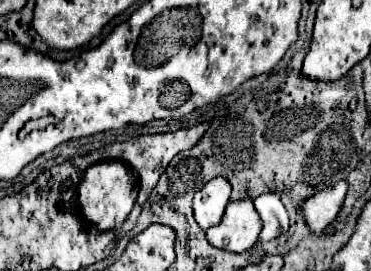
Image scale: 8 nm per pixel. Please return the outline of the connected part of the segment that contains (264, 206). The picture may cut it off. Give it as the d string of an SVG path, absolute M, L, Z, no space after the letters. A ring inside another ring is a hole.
M277 193L259 195L253 203L259 209L259 215L261 215L261 221L263 221L259 241L277 239L281 233L285 233L289 229L289 215L287 215L287 209L281 203Z

